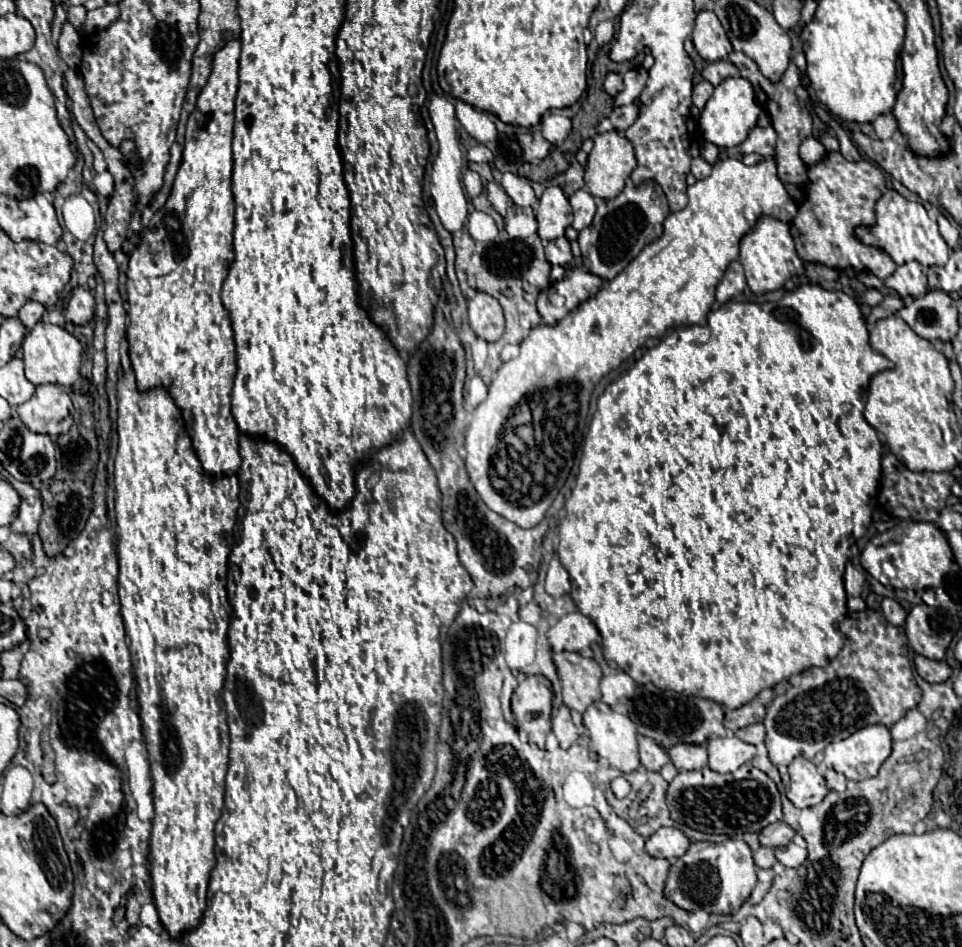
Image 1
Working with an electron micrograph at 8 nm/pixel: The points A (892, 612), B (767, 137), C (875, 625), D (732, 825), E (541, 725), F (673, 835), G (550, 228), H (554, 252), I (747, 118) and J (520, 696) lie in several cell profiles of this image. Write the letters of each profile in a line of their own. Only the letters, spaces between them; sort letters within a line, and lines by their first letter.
A
B
C
D
E J
F
G
H
I

